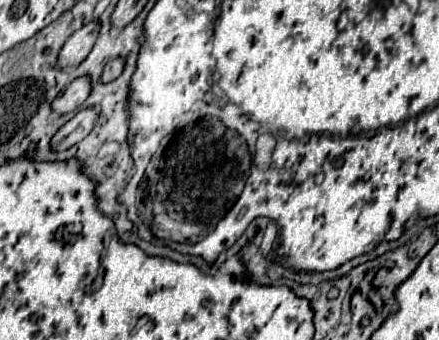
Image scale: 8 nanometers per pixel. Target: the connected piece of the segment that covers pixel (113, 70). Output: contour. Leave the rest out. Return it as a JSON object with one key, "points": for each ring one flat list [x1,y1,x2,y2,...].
{"points":[[125,57,111,59,111,61,105,65,105,71,103,71,103,75,101,75,101,81,103,81,103,83,109,83,109,81,117,79,117,77,123,73,123,67,125,67]]}

